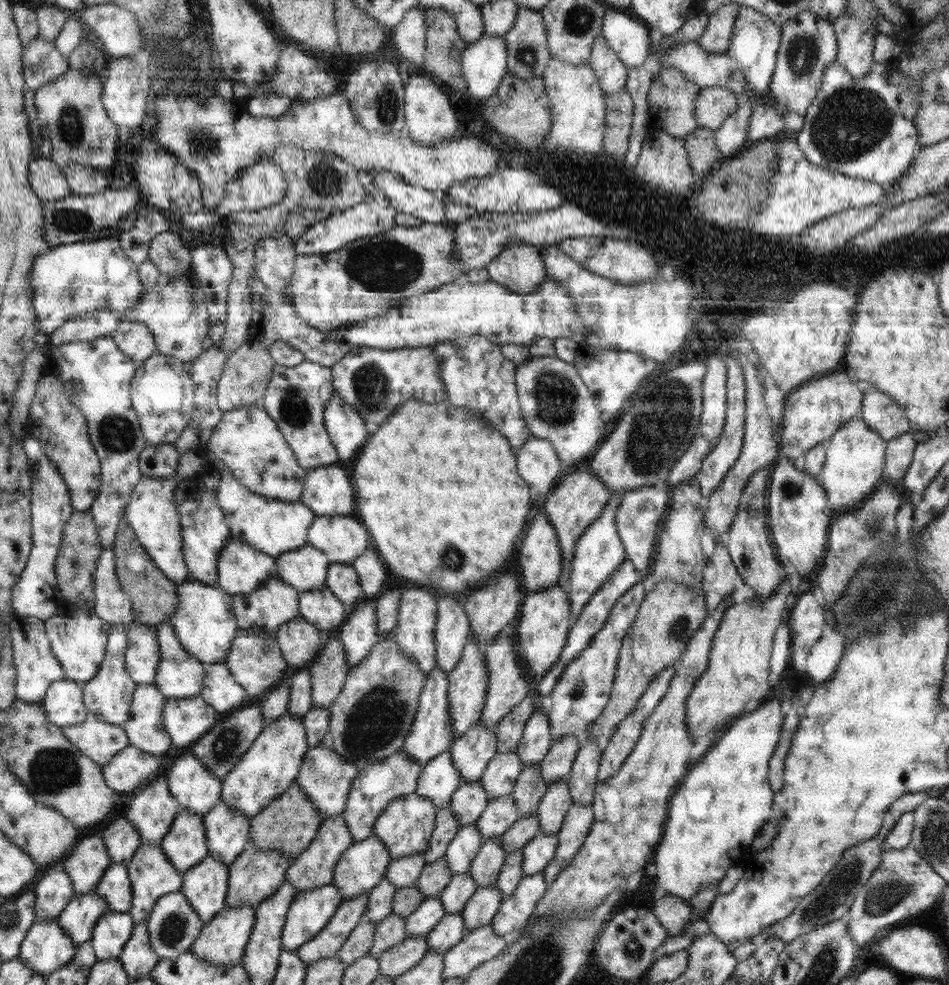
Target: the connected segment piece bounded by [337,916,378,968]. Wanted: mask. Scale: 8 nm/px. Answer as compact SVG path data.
M366 916L354 927L348 935L347 941L337 952L337 956L343 964L351 965L356 959L366 955L374 942L374 931L378 922L371 922Z

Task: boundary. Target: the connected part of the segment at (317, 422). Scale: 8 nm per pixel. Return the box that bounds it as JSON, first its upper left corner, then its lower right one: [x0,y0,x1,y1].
[260,360,339,471]

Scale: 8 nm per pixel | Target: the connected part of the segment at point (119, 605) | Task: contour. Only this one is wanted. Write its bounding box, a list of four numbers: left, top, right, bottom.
[92,549,134,624]

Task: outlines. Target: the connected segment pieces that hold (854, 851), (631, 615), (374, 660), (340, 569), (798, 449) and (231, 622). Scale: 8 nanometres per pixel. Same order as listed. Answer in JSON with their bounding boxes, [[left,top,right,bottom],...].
[[764,792,932,946],[537,581,644,741],[328,632,426,771],[325,563,366,606],[779,371,862,460],[169,579,240,664]]

